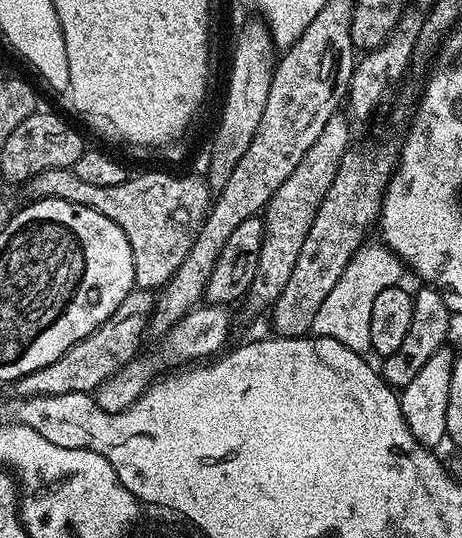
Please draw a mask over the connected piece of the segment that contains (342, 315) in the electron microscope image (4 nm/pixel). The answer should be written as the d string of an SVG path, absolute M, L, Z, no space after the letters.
M368 241L360 247L351 264L341 273L337 285L329 292L329 297L321 301L321 309L317 309L317 317L313 317L310 329L312 336L329 337L333 341L341 341L358 355L366 356L371 351L369 341L369 316L373 314L373 300L381 289L389 289L400 282L405 272L405 264L394 251L390 251L382 242Z

